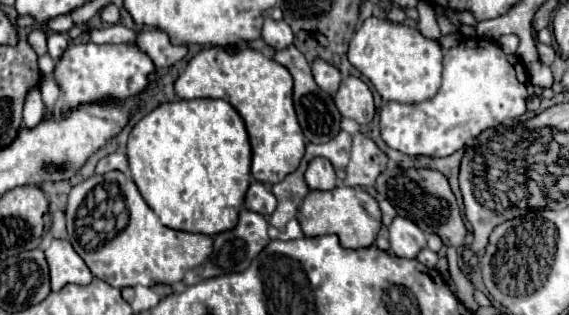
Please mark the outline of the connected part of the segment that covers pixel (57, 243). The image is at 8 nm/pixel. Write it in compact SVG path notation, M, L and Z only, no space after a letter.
M52 239L46 249L46 259L50 267L50 283L52 291L60 291L68 283L88 285L92 281L92 273L82 261L82 257L74 251L70 241Z

